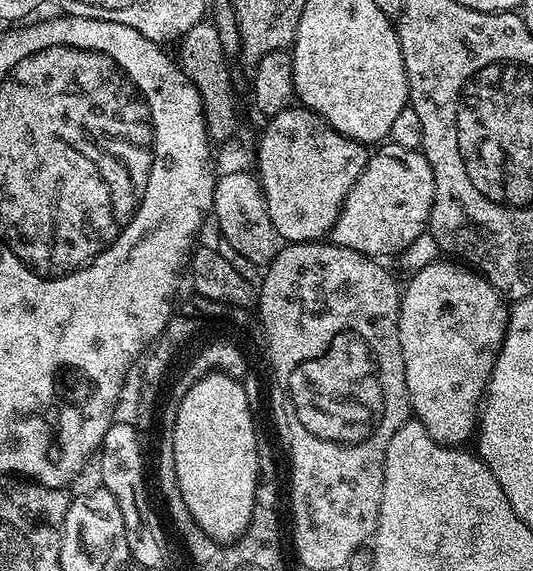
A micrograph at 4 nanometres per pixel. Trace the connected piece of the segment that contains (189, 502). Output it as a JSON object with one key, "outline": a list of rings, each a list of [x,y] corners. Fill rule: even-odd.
{"outline":[[[220,372],[207,373],[199,381],[189,387],[189,391],[180,400],[180,407],[177,410],[176,422],[173,424],[173,463],[175,464],[175,474],[177,475],[177,487],[181,499],[185,499],[185,507],[189,507],[189,515],[199,525],[199,530],[212,537],[214,541],[220,543],[234,543],[236,539],[243,536],[247,529],[247,524],[251,522],[253,507],[255,506],[255,492],[259,486],[259,453],[258,443],[261,440],[260,434],[255,434],[255,417],[251,414],[251,401],[247,398],[247,393],[243,390],[244,382],[237,378],[230,377],[229,374]]]}

